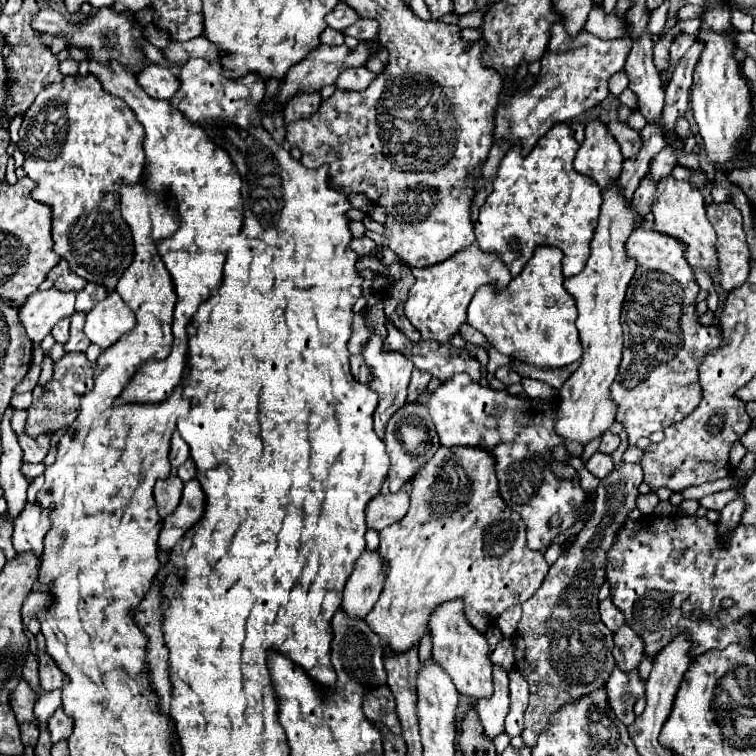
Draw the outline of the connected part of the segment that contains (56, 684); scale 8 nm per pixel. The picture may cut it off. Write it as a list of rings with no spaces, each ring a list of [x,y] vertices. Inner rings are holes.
[[[40,653],[38,655],[38,671],[40,671],[40,685],[44,691],[52,691],[52,689],[62,689],[62,671],[56,667],[56,663],[52,663],[52,659],[48,659],[48,653]]]

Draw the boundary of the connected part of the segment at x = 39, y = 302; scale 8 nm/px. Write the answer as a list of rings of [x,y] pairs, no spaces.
[[[48,289],[32,293],[18,309],[20,323],[24,325],[28,337],[38,345],[60,319],[74,313],[74,301],[76,293],[72,291],[62,293],[58,289]]]

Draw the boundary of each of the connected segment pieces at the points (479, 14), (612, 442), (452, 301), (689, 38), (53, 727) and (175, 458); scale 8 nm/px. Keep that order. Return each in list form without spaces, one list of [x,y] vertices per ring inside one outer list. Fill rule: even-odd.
[[[476,11],[476,12],[470,12],[466,15],[462,15],[459,19],[458,26],[460,26],[461,29],[463,28],[478,28],[484,23],[484,15],[486,11]]]
[[[606,431],[606,433],[600,437],[598,451],[612,455],[612,453],[618,449],[618,445],[620,445],[620,437],[618,437],[618,435],[614,435],[614,433],[610,433],[610,431]]]
[[[470,245],[468,249],[456,253],[456,257],[450,257],[432,267],[412,269],[412,273],[416,283],[410,287],[408,299],[404,303],[404,313],[408,321],[420,331],[424,341],[438,343],[448,343],[458,333],[460,325],[466,323],[468,303],[480,285],[490,283],[496,285],[496,291],[502,291],[512,279],[508,267],[496,255],[488,255],[476,245]]]
[[[678,33],[674,35],[672,39],[672,45],[670,45],[670,73],[668,77],[672,75],[676,63],[680,61],[680,57],[690,49],[690,45],[696,41],[696,35],[688,35],[688,33]]]
[[[56,709],[56,715],[48,719],[48,731],[52,737],[52,743],[58,743],[60,739],[68,739],[73,731],[73,719],[64,713],[64,709]]]
[[[176,431],[172,435],[172,447],[170,447],[170,463],[172,463],[172,467],[182,465],[188,457],[190,457],[190,449],[188,449],[186,441],[180,437],[180,433]]]

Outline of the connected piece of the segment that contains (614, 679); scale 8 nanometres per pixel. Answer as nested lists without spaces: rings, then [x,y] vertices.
[[[614,669],[608,683],[606,683],[606,695],[608,695],[608,705],[616,713],[616,717],[624,725],[634,723],[634,701],[644,695],[644,681],[638,677],[638,671],[618,671]]]

